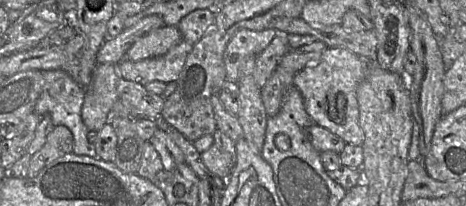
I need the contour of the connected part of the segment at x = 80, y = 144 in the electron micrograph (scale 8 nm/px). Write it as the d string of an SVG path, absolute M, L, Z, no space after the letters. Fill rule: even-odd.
M63 70L42 71L44 84L42 92L35 105L34 112L40 116L50 115L54 126L66 126L73 134L74 149L76 155L97 157L95 145L89 143L87 135L89 130L85 126L81 112L86 90L80 86L68 73Z

